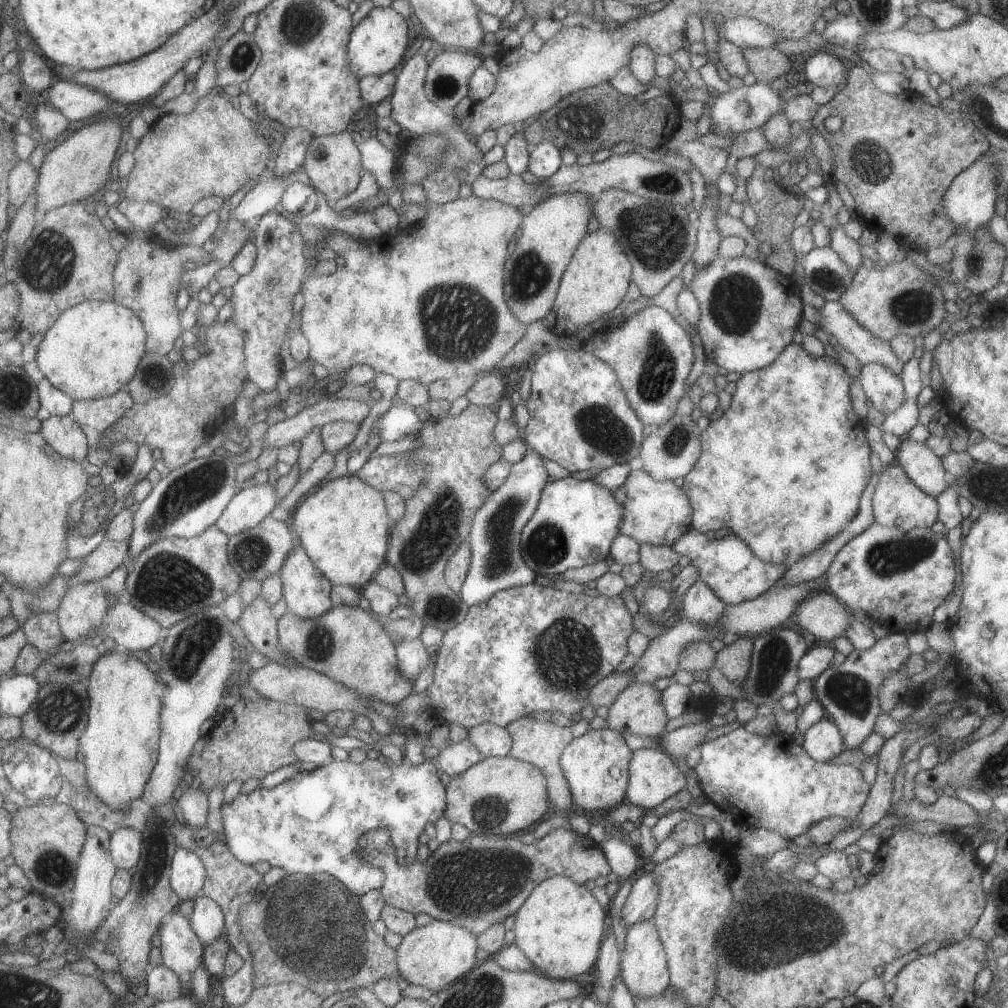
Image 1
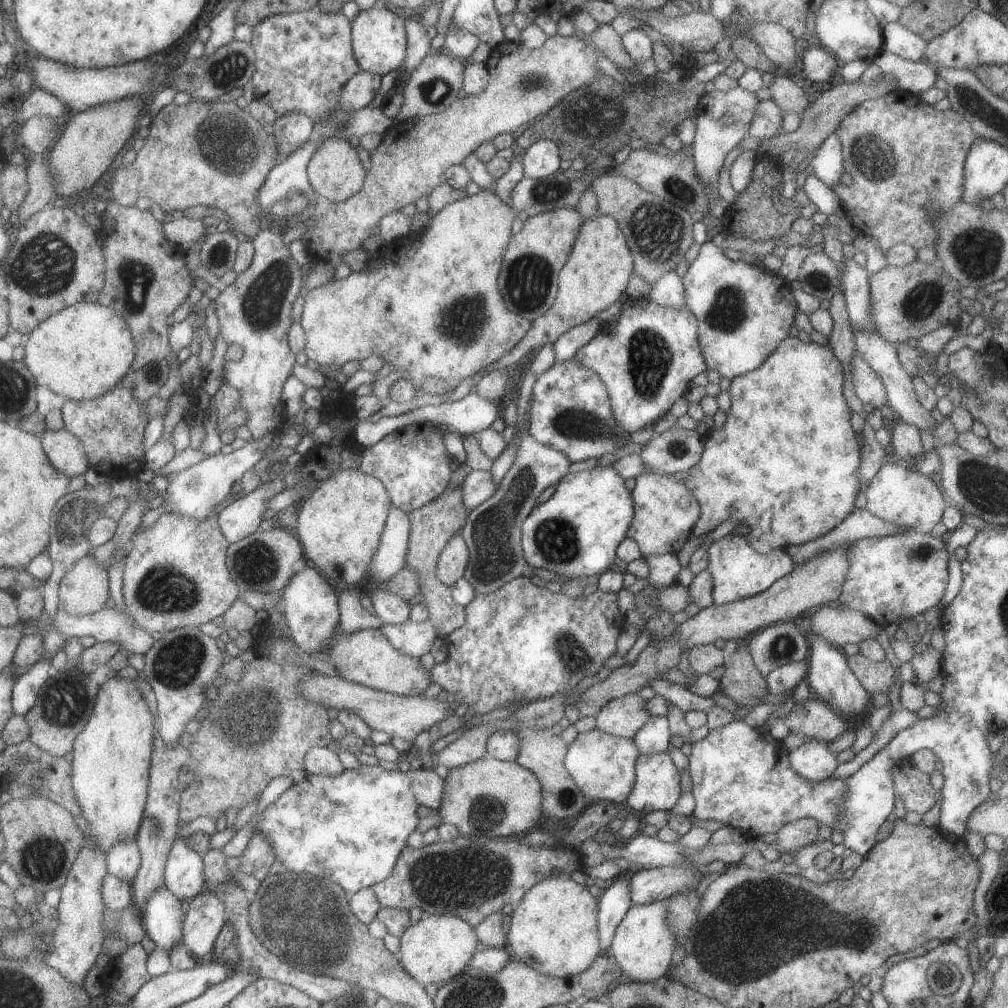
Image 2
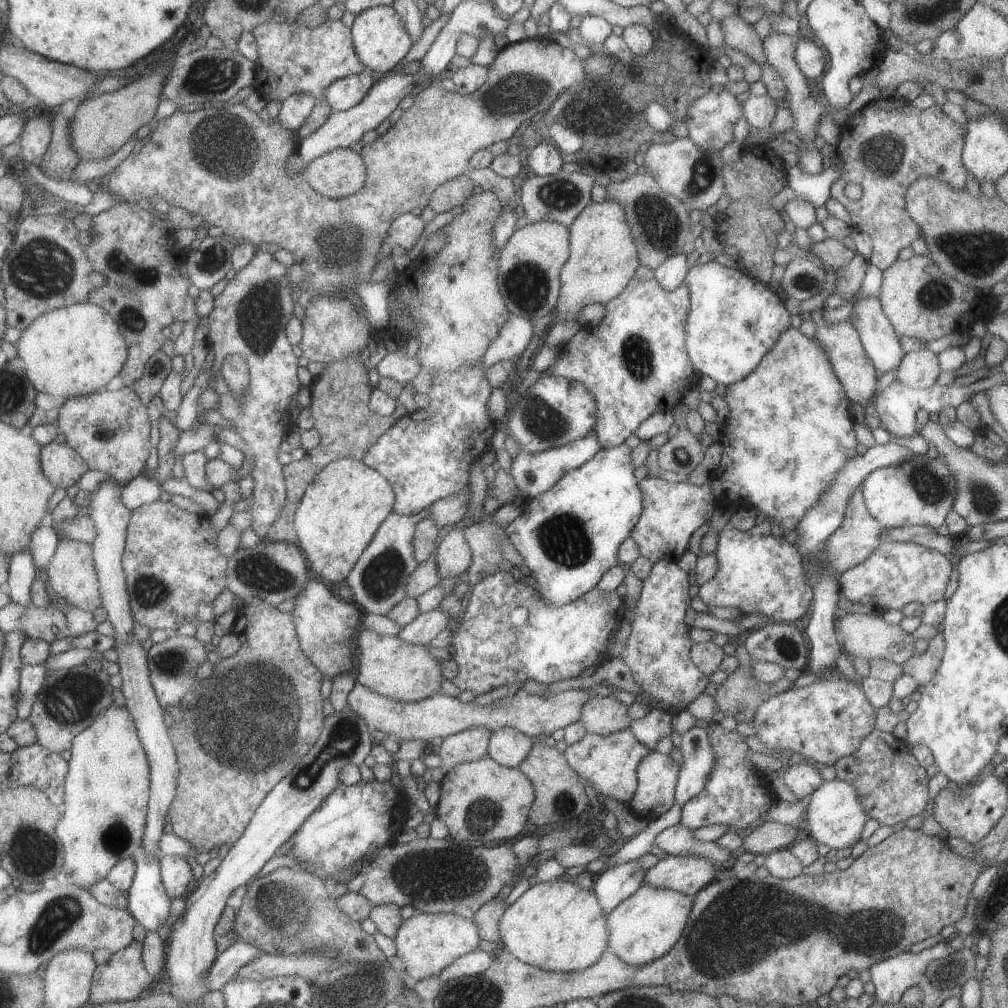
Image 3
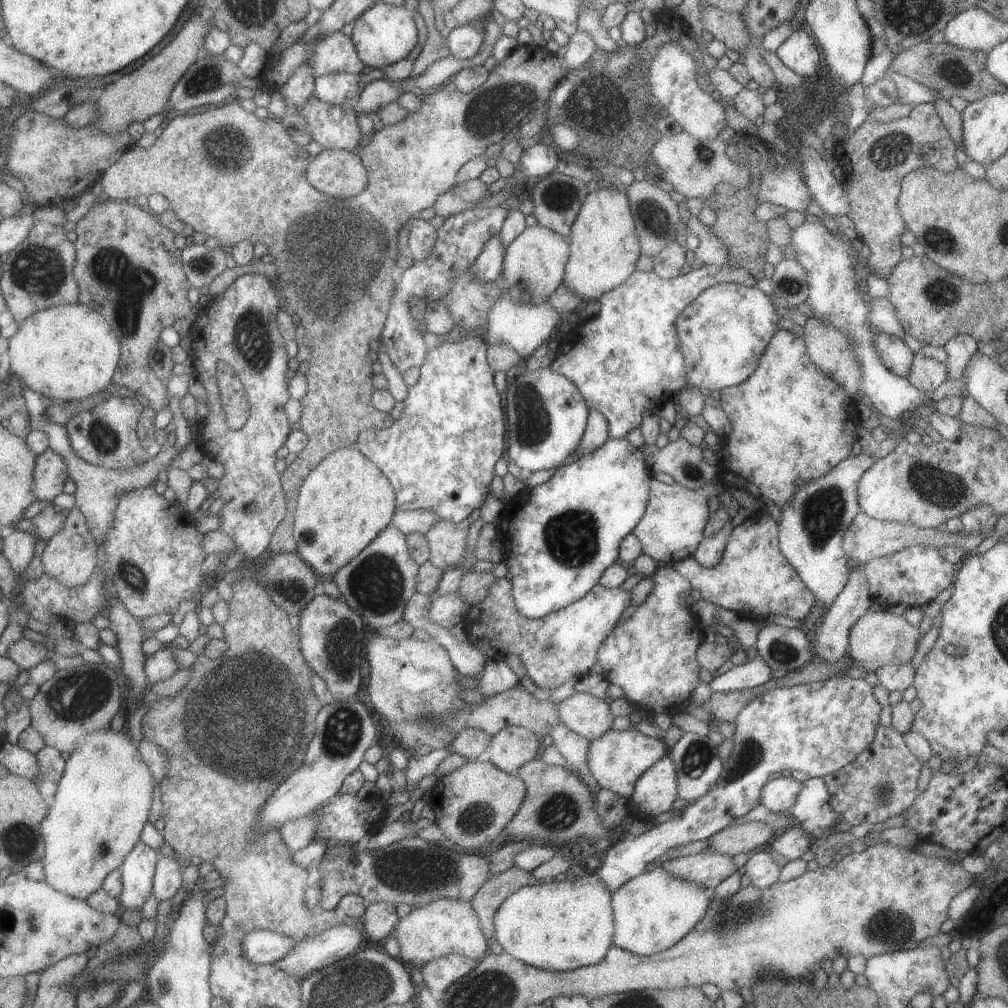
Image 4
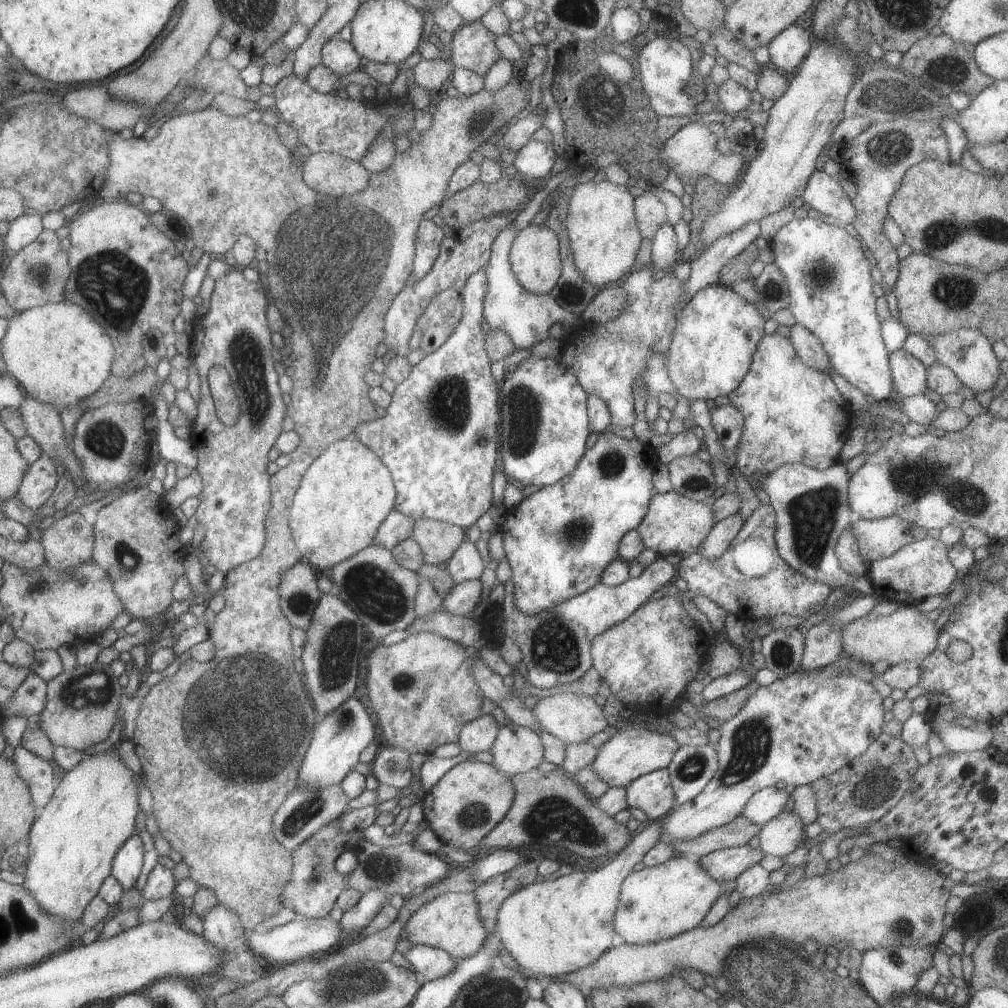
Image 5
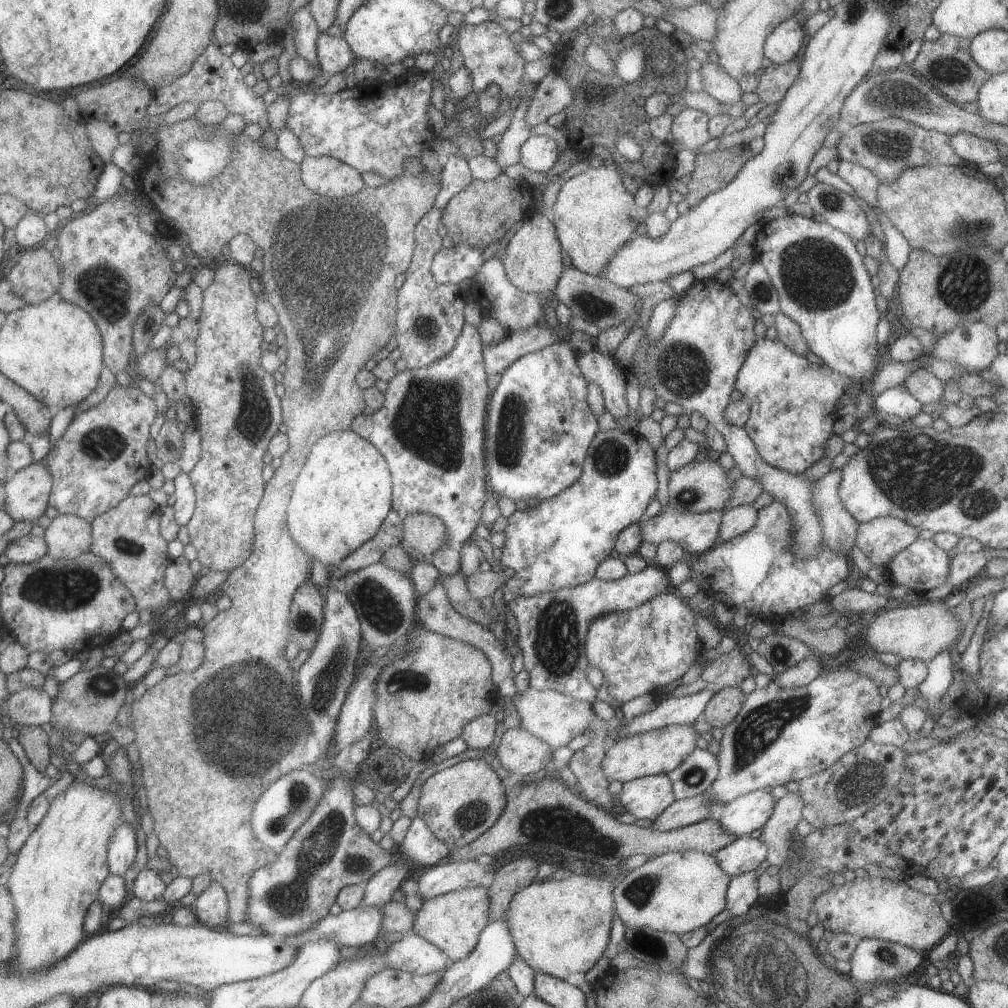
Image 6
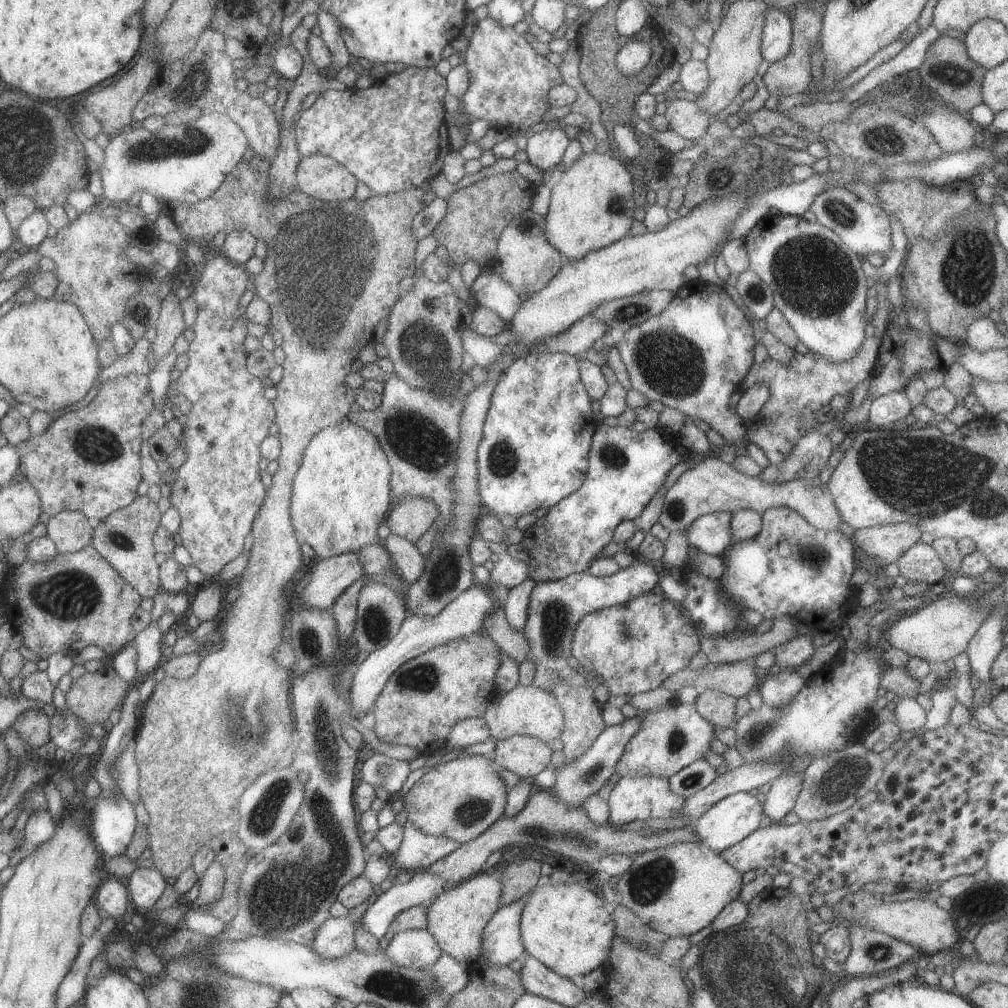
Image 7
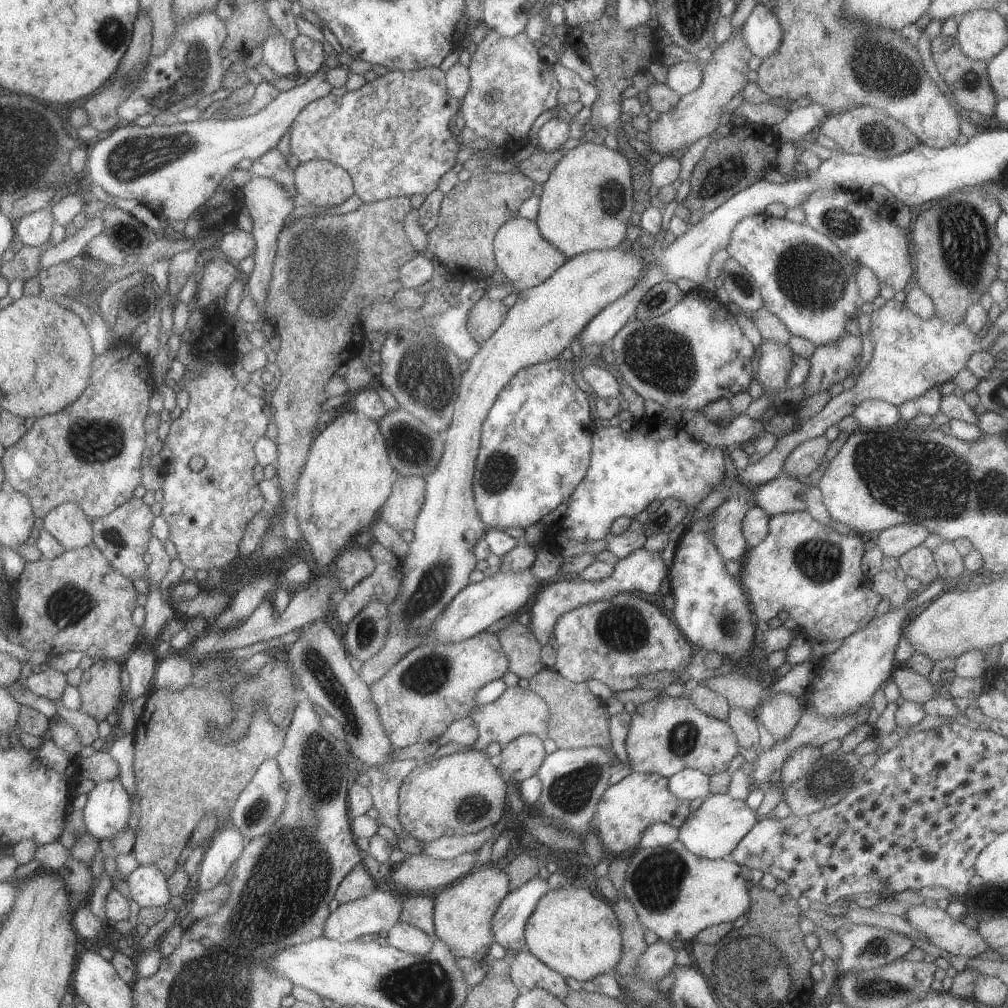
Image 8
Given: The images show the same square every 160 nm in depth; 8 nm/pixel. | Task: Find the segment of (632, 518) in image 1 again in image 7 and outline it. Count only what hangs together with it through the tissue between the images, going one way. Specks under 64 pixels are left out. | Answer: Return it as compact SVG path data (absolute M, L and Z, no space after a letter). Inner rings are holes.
M731 512L702 515L684 530L688 547L707 555L722 556L733 543L730 522Z

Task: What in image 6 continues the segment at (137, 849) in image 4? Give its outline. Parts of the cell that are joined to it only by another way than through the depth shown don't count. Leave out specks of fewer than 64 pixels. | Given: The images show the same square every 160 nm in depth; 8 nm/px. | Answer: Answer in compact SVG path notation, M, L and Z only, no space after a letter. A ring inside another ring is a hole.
M121 820L119 826L113 830L107 842L106 862L108 872L123 877L123 874L133 864L137 854L137 844L133 828Z

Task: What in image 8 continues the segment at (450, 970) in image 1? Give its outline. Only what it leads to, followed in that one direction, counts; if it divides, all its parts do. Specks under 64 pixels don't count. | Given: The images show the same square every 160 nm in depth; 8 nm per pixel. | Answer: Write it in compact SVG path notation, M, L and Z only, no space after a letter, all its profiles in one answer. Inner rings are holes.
M488 863L477 872L467 874L435 896L434 937L439 938L457 959L466 957L482 960L488 957L491 944L494 942L491 918L509 892L509 876L501 871L498 864Z

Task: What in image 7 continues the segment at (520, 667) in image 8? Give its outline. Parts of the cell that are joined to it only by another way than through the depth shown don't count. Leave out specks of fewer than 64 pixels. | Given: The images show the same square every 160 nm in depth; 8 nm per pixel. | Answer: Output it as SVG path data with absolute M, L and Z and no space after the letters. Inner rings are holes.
M497 605L493 612L485 617L482 628L485 629L487 636L497 644L500 652L511 658L511 662L521 664L523 660L527 659L529 644L525 638L525 630L513 630L509 626L502 605Z

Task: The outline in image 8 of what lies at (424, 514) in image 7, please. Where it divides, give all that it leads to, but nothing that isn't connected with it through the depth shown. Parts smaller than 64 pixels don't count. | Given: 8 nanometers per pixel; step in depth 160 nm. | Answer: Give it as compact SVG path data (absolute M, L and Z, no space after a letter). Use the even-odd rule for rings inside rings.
M398 474L378 516L397 533L412 530L415 518L423 506L424 495L423 477Z

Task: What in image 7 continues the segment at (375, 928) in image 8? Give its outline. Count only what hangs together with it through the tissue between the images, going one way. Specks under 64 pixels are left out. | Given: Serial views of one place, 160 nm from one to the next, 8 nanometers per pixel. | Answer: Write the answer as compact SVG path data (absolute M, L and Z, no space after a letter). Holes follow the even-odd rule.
M351 916L328 917L319 928L313 940L307 945L321 958L341 958L354 948L355 927Z

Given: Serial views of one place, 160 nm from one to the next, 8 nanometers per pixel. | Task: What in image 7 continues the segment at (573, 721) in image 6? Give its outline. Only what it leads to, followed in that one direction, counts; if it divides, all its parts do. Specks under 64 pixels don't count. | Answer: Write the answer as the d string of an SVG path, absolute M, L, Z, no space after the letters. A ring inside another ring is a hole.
M517 685L503 695L494 695L485 706L483 720L489 728L489 736L495 742L513 735L531 736L547 744L557 739L563 728L563 716L553 694L534 685Z

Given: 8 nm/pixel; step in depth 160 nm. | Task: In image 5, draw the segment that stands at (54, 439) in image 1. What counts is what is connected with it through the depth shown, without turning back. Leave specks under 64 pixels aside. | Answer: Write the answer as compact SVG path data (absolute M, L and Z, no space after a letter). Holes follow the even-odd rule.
M42 454L38 460L28 464L21 484L17 488L16 497L27 508L39 509L39 506L51 496L57 480L52 460Z

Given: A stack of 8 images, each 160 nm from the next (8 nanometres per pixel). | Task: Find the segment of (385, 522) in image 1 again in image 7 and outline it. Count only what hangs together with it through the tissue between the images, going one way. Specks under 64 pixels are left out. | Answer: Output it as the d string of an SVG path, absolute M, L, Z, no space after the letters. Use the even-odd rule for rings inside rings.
M347 418L326 427L309 440L301 465L293 476L290 518L294 533L313 549L315 557L325 559L344 553L355 553L367 544L381 543L377 529L385 521L394 503L390 488L390 467L377 438Z

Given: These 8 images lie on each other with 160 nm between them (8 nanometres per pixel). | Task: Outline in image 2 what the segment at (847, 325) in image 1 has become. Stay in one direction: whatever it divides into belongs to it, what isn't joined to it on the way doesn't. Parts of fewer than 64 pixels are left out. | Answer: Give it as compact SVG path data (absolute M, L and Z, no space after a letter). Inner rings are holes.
M853 330L854 348L859 352L859 356L867 362L867 365L879 376L887 396L887 406L897 414L904 422L914 425L921 433L933 434L933 429L937 426L927 410L921 407L917 401L910 374L907 374L899 364L897 357L897 346L882 340L880 336L873 332L872 335L867 330Z

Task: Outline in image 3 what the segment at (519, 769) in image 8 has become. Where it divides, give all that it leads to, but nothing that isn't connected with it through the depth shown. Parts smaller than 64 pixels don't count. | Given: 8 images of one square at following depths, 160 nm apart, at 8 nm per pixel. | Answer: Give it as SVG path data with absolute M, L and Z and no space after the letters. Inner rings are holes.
M501 727L491 733L487 756L500 765L516 767L529 752L534 740L513 727Z

